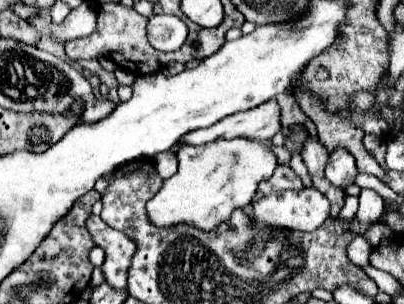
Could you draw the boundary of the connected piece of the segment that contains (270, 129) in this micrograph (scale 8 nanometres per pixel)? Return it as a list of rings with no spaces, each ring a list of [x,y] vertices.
[[[268,100],[260,104],[258,108],[226,116],[224,120],[216,122],[210,128],[194,130],[182,138],[186,144],[206,144],[218,138],[236,138],[236,136],[248,136],[248,138],[260,138],[260,140],[272,140],[282,130],[280,122],[280,106],[276,100]]]

